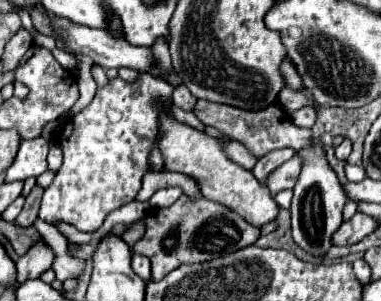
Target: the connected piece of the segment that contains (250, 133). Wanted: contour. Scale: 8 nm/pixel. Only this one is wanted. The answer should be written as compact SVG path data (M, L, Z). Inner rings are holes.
M199 99L193 113L199 117L201 123L211 125L211 127L219 129L223 135L233 137L239 143L243 143L255 157L263 157L265 153L269 153L273 149L281 149L281 147L291 147L297 151L299 147L307 145L307 139L311 139L311 129L303 129L303 127L293 125L291 117L277 103L271 103L269 107L259 109L259 111L247 111L247 109Z

